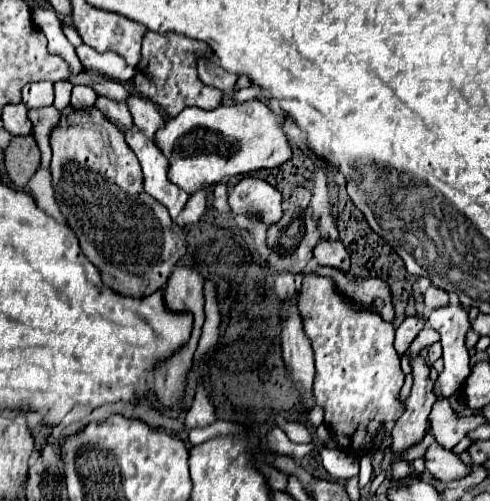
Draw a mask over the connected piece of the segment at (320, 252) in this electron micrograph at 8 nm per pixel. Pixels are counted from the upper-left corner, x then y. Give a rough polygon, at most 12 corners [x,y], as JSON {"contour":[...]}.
{"contour":[[321,238],[313,256],[323,266],[349,270],[349,252],[337,238]]}

